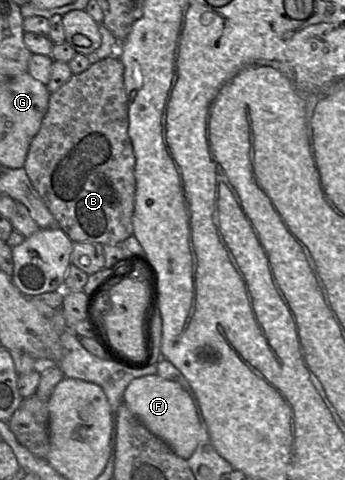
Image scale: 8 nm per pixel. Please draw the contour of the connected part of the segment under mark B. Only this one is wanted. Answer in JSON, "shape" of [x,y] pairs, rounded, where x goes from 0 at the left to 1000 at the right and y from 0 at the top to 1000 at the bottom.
{"shape":[[[342,115],[301,121],[142,200],[139,227],[107,279],[90,292],[70,352],[93,388],[154,448],[165,471],[209,504],[293,510],[357,508],[386,485],[394,329],[371,277],[371,204],[359,177],[359,135]]]}

